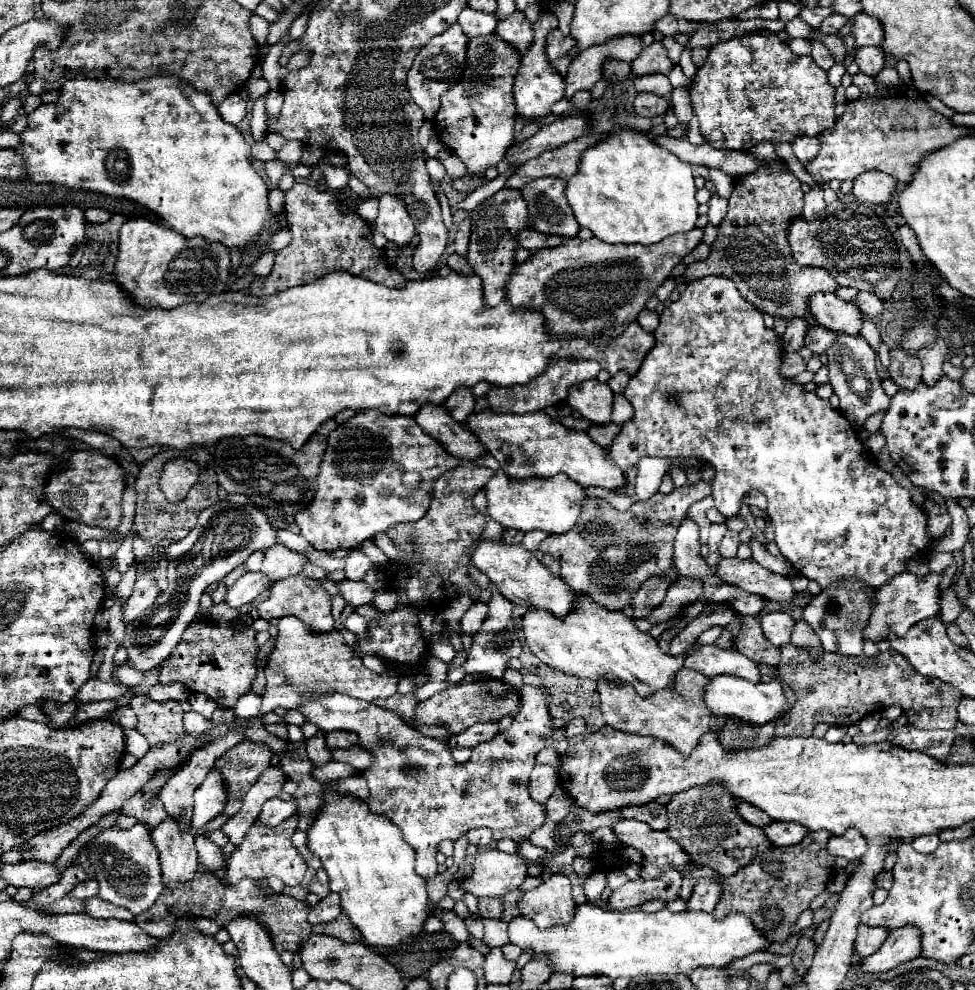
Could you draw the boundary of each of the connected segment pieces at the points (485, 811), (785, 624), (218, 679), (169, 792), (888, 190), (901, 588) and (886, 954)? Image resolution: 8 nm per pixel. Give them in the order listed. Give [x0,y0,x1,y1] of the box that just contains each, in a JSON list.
[[297,684,553,878],[761,612,795,646],[159,620,257,708],[157,730,243,828],[851,170,897,204],[863,572,941,642],[863,926,921,972]]

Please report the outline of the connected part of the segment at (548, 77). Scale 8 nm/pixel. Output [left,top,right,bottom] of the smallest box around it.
[513,12,565,122]

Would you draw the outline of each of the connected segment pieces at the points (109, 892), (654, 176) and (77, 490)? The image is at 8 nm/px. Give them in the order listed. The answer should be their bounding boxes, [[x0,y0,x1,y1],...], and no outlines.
[[81,822,165,914],[565,126,697,244],[45,450,125,528]]

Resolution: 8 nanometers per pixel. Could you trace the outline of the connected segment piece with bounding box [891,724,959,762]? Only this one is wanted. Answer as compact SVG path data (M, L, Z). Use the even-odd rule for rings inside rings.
M907 724L891 734L891 742L905 750L925 752L927 756L945 762L957 736L957 730L917 730Z

